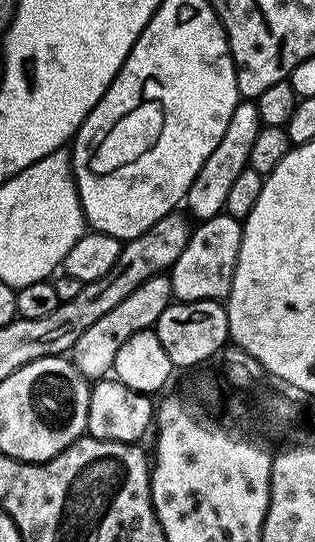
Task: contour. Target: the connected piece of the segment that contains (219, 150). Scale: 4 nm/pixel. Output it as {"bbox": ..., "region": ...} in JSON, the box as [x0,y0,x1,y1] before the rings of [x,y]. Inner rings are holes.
{"bbox":[184,101,262,219],"region":[[[239,101],[238,107],[232,112],[232,120],[228,120],[224,137],[221,138],[220,144],[216,144],[216,152],[212,152],[212,156],[204,160],[204,168],[200,168],[200,176],[196,176],[196,180],[192,180],[192,188],[188,188],[184,206],[191,219],[214,218],[225,211],[228,191],[236,181],[236,176],[240,176],[240,172],[248,169],[252,156],[252,144],[256,144],[256,136],[260,136],[262,127],[257,101]]]}

